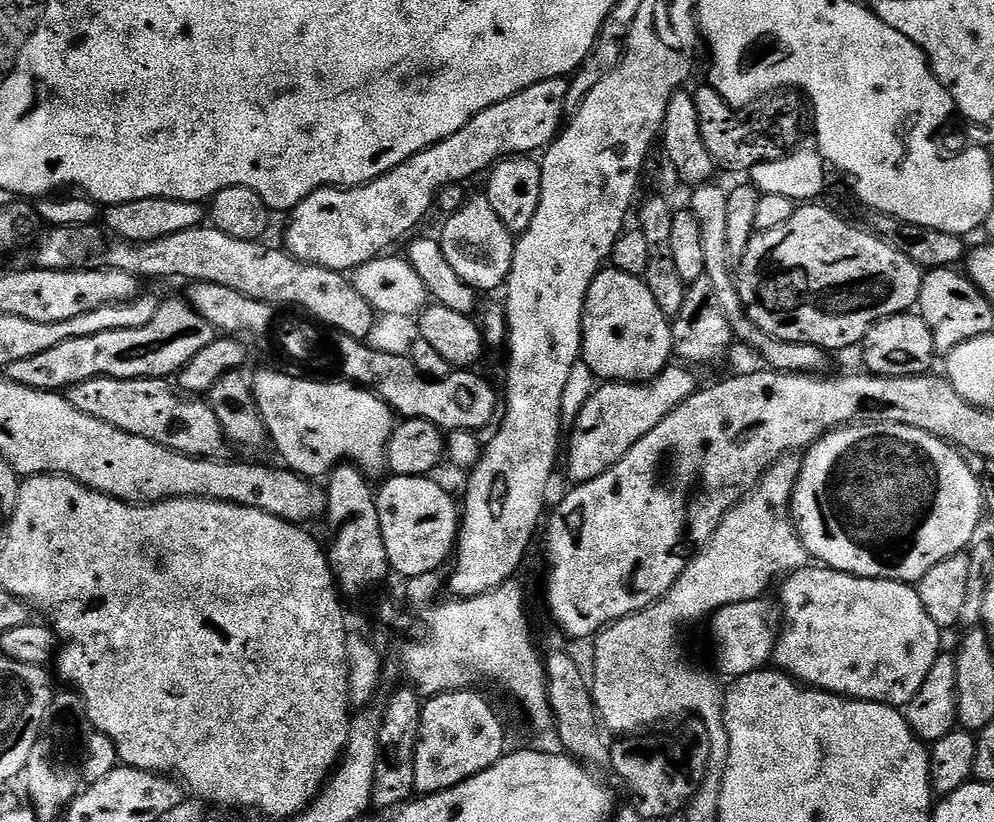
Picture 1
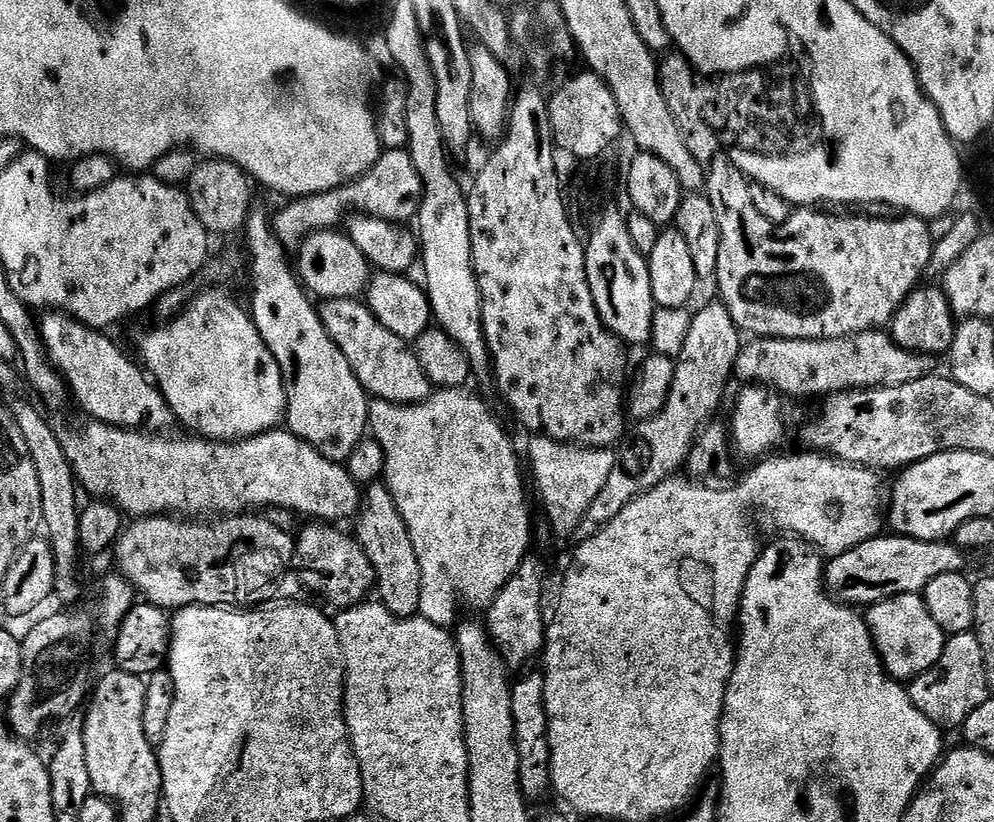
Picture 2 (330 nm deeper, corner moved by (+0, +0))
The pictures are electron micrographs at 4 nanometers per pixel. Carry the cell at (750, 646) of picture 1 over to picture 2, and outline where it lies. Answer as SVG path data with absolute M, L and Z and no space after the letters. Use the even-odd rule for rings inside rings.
M881 534L862 542L862 546L854 546L854 550L846 550L846 554L838 554L827 561L824 570L824 587L828 589L829 596L841 604L849 606L871 606L889 600L902 594L920 594L934 578L942 578L942 574L954 574L964 572L967 569L969 557L964 549L955 542L948 540L915 540L909 536L897 536L895 534Z

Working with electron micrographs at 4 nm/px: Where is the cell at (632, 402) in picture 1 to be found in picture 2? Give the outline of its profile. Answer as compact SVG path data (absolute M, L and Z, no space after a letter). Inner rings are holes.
M873 330L829 340L752 338L736 355L734 372L749 385L770 388L785 397L827 398L834 392L851 392L854 388L879 388L886 384L912 382L929 375L933 371L932 364L933 357L898 346L887 331Z

